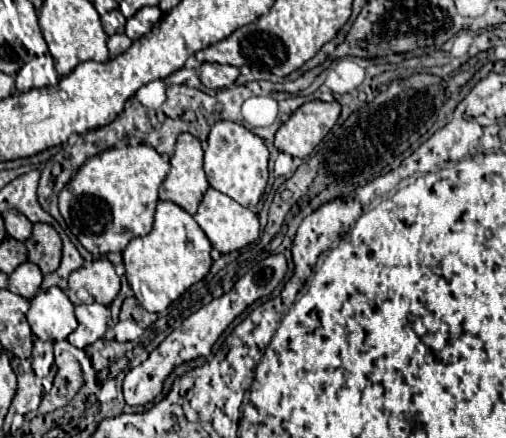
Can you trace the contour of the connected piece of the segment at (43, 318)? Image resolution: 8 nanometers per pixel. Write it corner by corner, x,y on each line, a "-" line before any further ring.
57,286
39,290
31,300
27,322
33,334
41,340
65,340
77,328
75,306
69,296

